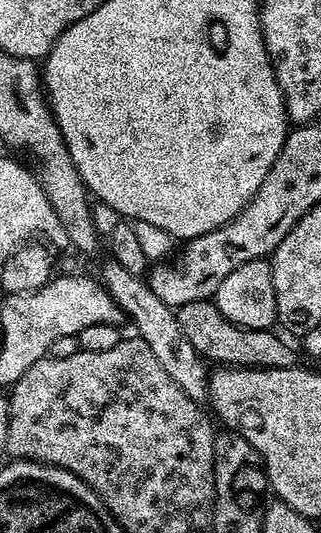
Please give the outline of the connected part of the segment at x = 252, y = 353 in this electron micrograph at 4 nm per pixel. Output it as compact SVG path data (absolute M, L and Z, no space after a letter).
M212 300L196 301L180 306L176 310L177 322L187 335L187 343L195 347L197 354L206 362L221 367L242 369L275 369L285 357L285 345L276 337L273 329L244 329L225 320Z

